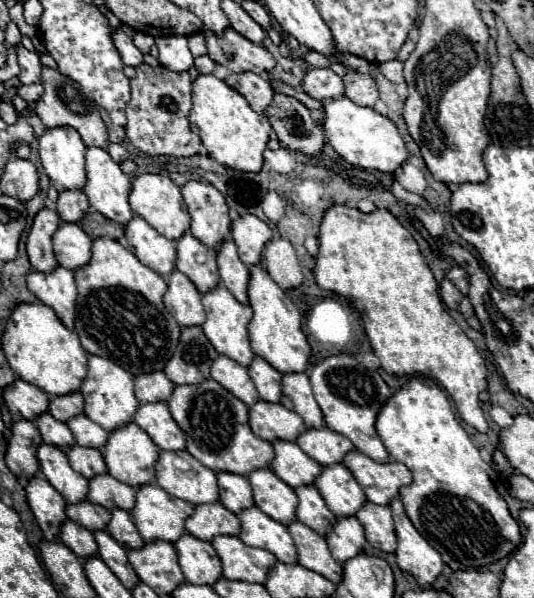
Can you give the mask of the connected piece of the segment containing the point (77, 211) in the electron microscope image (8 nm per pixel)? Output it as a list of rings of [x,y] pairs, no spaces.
[[[64,189],[60,191],[58,195],[58,201],[56,201],[56,211],[60,215],[62,221],[80,221],[82,215],[86,213],[88,209],[88,199],[84,195],[82,189]]]

